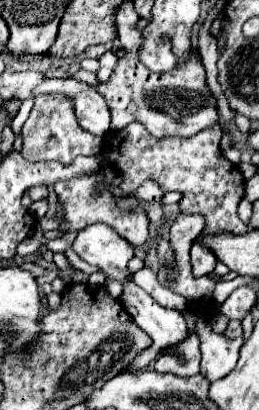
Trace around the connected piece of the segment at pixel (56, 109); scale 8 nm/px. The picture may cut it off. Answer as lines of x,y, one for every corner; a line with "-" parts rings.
36,96
34,108
24,122
22,134
22,156
28,160
56,160
60,164
70,164
76,156
94,156
101,151
103,144
97,144
97,137
80,128
80,124
70,124
74,112
66,96

